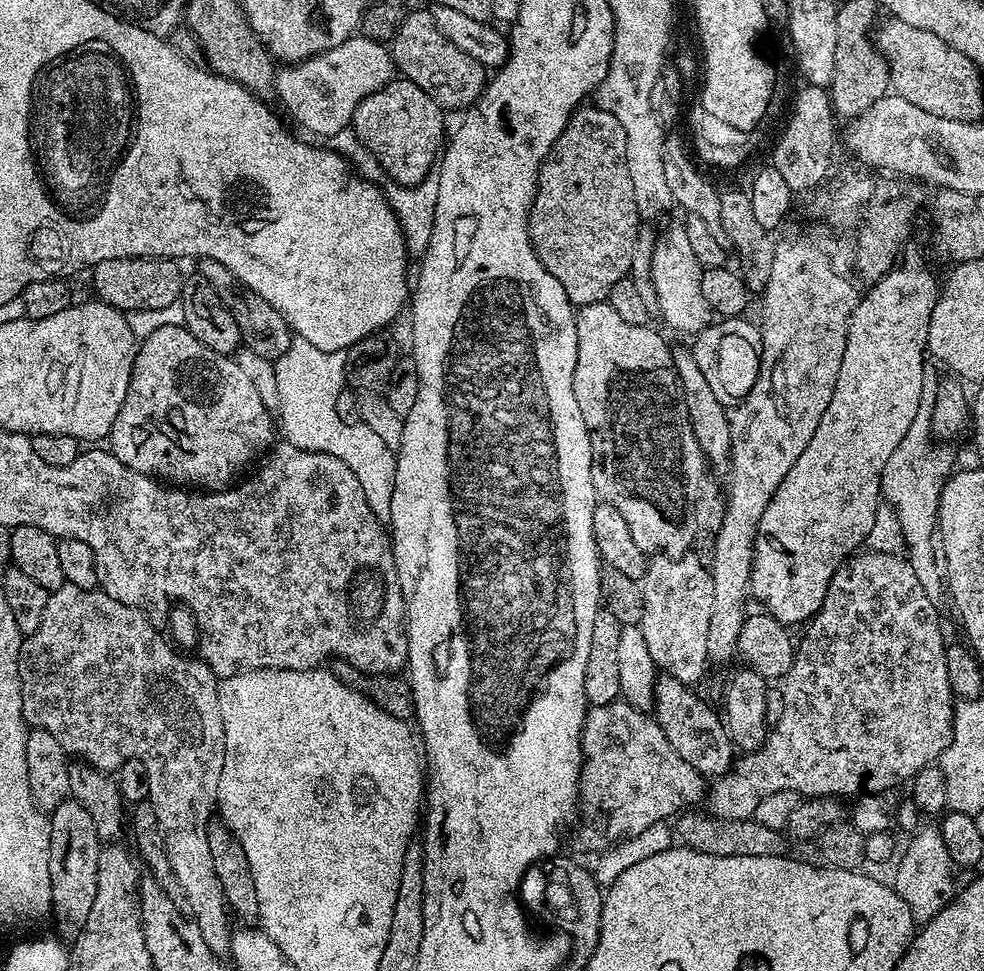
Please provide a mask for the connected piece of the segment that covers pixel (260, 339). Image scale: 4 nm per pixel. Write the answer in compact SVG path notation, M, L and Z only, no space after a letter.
M202 260L199 261L198 267L200 267L198 268L199 275L204 276L206 282L210 282L210 286L214 286L216 297L224 308L230 310L230 314L234 314L234 322L238 322L243 347L273 362L282 358L286 350L290 350L290 342L294 338L294 333L288 327L286 318L282 318L282 314L278 314L278 310L274 310L274 306L270 306L270 302L266 302L262 294L254 294L254 290L250 290L239 278L230 274L230 270L222 266L222 262Z

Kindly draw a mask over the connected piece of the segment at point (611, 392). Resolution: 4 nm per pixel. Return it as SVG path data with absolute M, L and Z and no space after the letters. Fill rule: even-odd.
M605 303L586 304L576 312L576 325L578 326L578 362L574 366L572 381L574 382L574 398L578 398L578 410L582 410L582 422L586 422L586 430L590 434L592 447L592 485L597 497L603 503L614 506L622 518L630 526L630 538L646 554L659 554L662 556L683 556L693 547L696 531L694 530L694 494L698 486L706 479L706 461L698 440L694 438L694 430L690 430L690 418L686 414L686 402L680 389L680 379L676 376L676 367L672 361L673 349L652 329L652 326L630 326L612 307Z

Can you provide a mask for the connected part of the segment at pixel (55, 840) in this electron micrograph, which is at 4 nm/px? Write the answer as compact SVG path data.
M71 798L63 800L50 814L48 837L50 838L48 865L52 891L51 915L56 916L54 932L57 937L72 942L84 929L86 918L94 906L94 894L98 891L98 854L102 841L98 830L94 830L94 822L90 819L86 806Z

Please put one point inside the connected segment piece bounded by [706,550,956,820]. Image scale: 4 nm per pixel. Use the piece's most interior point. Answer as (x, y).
(867, 703)

